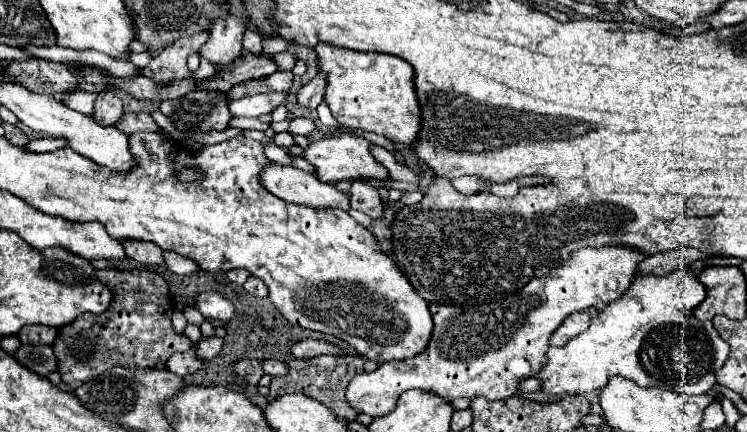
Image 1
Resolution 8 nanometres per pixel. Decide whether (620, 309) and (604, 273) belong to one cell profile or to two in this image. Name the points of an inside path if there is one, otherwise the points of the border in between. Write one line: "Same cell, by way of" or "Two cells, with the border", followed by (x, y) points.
Two cells, with the border (607, 304), (619, 299), (627, 292), (634, 278)

